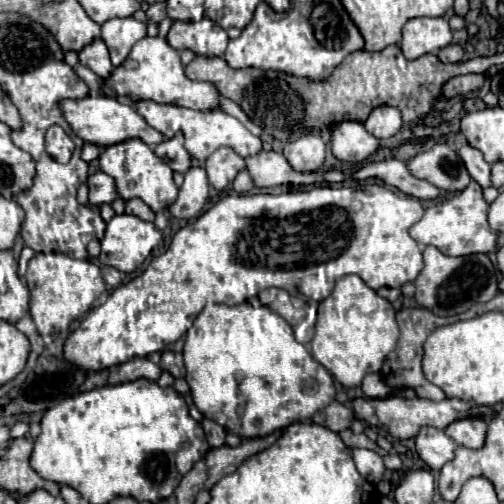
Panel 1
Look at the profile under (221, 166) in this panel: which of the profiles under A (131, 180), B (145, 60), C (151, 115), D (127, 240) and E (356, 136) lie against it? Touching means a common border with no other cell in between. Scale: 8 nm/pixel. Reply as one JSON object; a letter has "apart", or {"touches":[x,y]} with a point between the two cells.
{"A":"apart","B":"apart","C":{"touches":[225,146]},"D":"apart","E":"apart"}

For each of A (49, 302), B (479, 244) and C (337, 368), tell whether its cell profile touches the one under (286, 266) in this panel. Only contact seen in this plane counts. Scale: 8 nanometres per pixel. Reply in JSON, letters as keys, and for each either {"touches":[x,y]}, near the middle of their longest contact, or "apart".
{"A":{"touches":[87,312]},"B":{"touches":[411,226]},"C":{"touches":[335,284]}}

